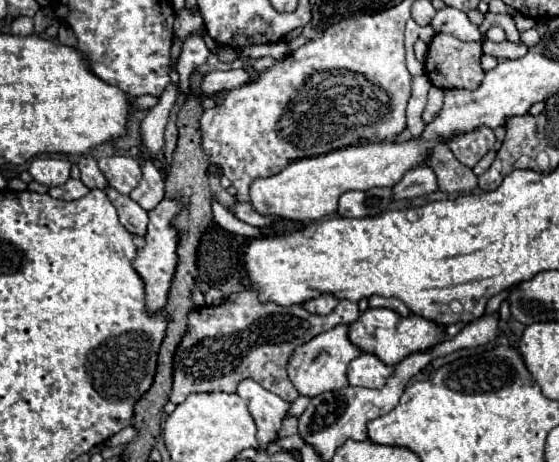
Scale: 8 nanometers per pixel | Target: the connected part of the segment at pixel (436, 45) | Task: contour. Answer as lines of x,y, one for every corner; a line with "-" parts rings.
437,33
429,43
425,75
441,89
475,89
485,75
479,65
481,55
481,43
467,43
445,33

